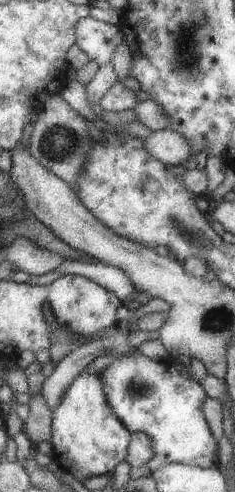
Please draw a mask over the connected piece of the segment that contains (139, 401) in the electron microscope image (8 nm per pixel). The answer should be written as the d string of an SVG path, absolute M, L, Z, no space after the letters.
M142 353L115 359L100 374L100 381L112 412L132 432L144 432L151 439L153 456L145 463L152 473L165 463L183 463L209 468L218 464L218 442L202 412L207 399L204 383L184 375L174 359L153 361Z

